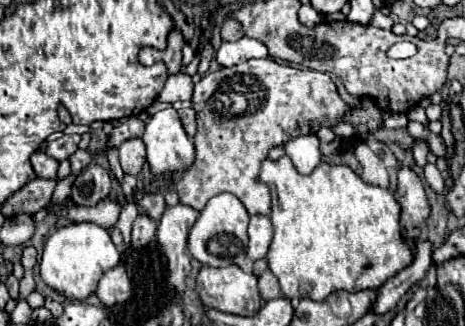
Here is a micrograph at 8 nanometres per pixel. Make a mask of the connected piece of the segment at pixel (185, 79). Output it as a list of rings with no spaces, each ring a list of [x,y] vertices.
[[[179,73],[177,77],[175,75],[169,75],[169,79],[167,79],[167,83],[165,83],[165,87],[163,87],[158,100],[173,104],[176,101],[191,99],[193,88],[194,84],[189,75],[185,75],[185,73]]]

